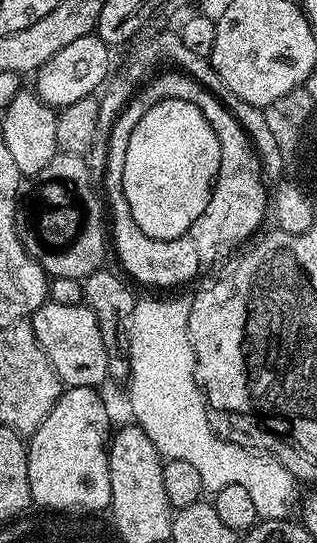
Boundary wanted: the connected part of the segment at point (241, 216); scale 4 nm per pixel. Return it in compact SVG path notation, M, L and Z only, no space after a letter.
M161 71L124 106L124 110L120 112L124 119L116 119L116 124L109 132L102 193L110 213L120 213L120 217L124 217L126 195L122 191L122 167L126 137L130 137L130 131L138 127L138 119L142 119L142 115L146 115L146 111L150 111L154 103L162 103L162 99L186 99L186 103L194 103L198 111L206 115L206 123L214 127L214 135L218 135L219 171L216 173L216 180L213 181L211 197L207 201L206 210L198 215L198 219L191 224L188 232L198 247L201 268L208 269L208 266L228 256L261 225L264 217L266 219L270 193L269 190L264 190L264 169L257 158L256 148L252 146L252 140L227 107L213 93L201 87L193 77L183 71Z

